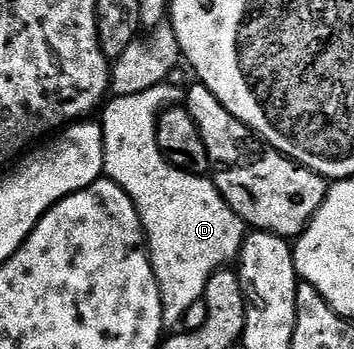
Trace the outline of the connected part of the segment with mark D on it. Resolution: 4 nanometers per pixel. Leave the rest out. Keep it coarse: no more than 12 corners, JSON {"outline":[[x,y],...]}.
{"outline":[[183,87],[116,95],[103,169],[141,217],[163,326],[178,328],[249,228],[157,125]]}

